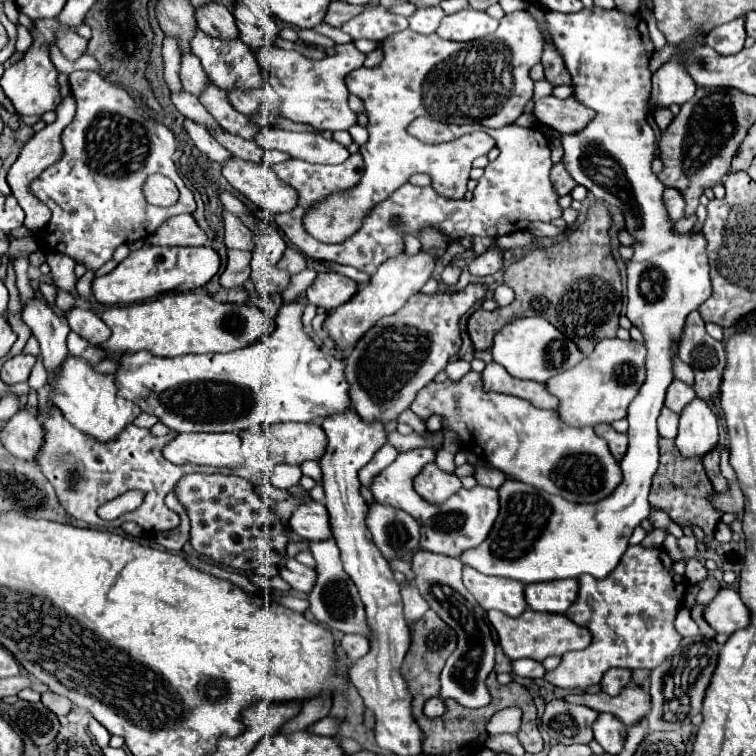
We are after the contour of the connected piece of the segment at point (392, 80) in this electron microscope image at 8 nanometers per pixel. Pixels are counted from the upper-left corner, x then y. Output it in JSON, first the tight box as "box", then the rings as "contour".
{"box":[303,10,543,244],"contour":[[[525,10],[515,14],[505,14],[499,22],[497,32],[493,34],[493,42],[489,38],[479,38],[471,42],[445,42],[437,34],[423,36],[413,30],[397,32],[383,42],[385,58],[375,68],[359,68],[353,70],[345,80],[351,94],[359,96],[365,104],[365,114],[369,118],[367,132],[369,140],[361,146],[361,156],[365,160],[365,174],[357,186],[343,194],[331,194],[323,202],[317,202],[305,216],[303,226],[305,230],[319,242],[325,244],[339,244],[351,238],[383,198],[389,198],[399,186],[403,186],[413,174],[423,172],[431,178],[433,188],[437,194],[445,198],[465,198],[467,180],[472,169],[472,162],[478,156],[489,154],[495,146],[493,138],[483,131],[471,133],[468,137],[461,136],[449,144],[421,144],[421,140],[413,138],[407,132],[409,122],[417,116],[431,116],[439,122],[453,122],[453,124],[485,124],[489,128],[501,128],[505,124],[513,124],[521,114],[525,104],[533,98],[533,80],[529,78],[529,68],[541,60],[543,52],[543,36],[537,28],[537,22]]]}

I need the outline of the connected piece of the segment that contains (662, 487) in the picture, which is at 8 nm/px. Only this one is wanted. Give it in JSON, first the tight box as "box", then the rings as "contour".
{"box":[649,438,721,542],"contour":[[[659,438],[659,454],[661,454],[661,460],[653,476],[651,494],[649,494],[651,506],[663,508],[671,516],[671,520],[679,526],[697,524],[705,532],[705,542],[711,542],[721,514],[707,500],[707,496],[713,492],[713,486],[703,470],[701,458],[681,458],[681,452],[675,446],[675,440],[667,440],[667,438]]]}

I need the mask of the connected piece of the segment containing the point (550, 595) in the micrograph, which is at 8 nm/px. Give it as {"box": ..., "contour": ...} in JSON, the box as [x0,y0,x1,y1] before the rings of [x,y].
{"box":[525,578,579,614],"contour":[[[573,578],[537,582],[525,586],[525,600],[531,610],[563,614],[577,600],[579,584]]]}

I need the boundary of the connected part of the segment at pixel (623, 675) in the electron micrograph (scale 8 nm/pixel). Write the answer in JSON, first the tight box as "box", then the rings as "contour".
{"box":[601,668,631,696],"contour":[[[611,668],[605,672],[605,676],[601,680],[603,692],[607,692],[611,696],[619,694],[619,690],[629,684],[631,684],[631,670],[625,670],[625,668]]]}

